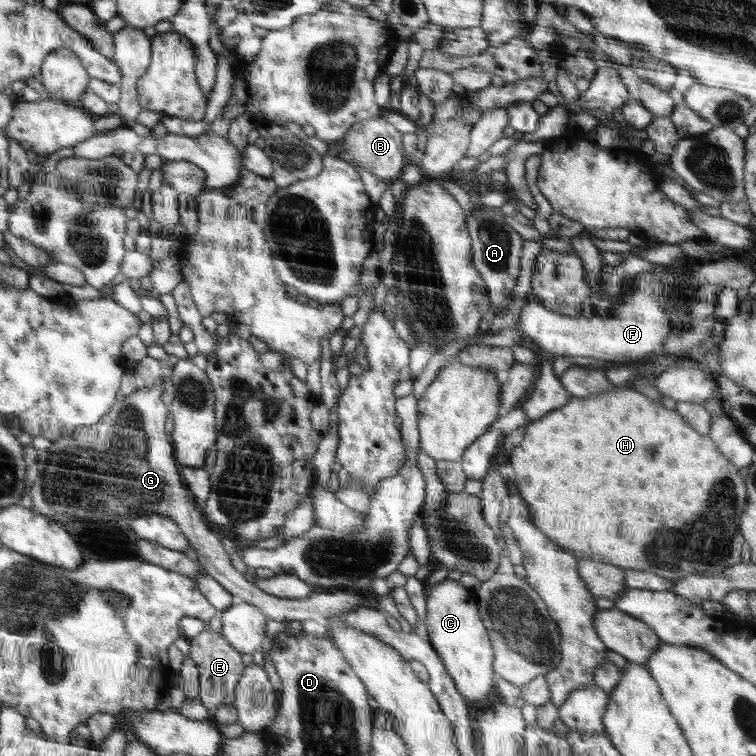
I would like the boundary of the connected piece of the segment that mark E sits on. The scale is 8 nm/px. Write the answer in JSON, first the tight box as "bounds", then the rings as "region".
{"bounds":[189,629,246,714],"region":[[[212,629],[203,630],[198,636],[189,640],[189,643],[189,656],[196,663],[199,672],[198,699],[207,706],[210,714],[213,714],[220,706],[235,701],[235,688],[246,668],[242,661],[242,653],[232,648],[222,633],[214,632]]]}

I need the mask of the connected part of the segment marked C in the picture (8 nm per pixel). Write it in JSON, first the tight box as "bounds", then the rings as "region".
{"bounds":[426,579,495,703],"region":[[[445,579],[440,582],[437,586],[430,587],[426,589],[427,597],[426,597],[426,628],[429,634],[429,641],[431,642],[431,645],[434,647],[434,650],[440,655],[440,658],[442,659],[442,662],[444,663],[444,666],[446,667],[446,670],[448,671],[448,674],[452,677],[452,680],[455,682],[456,688],[458,689],[458,692],[464,696],[466,700],[468,700],[468,703],[470,702],[484,702],[484,700],[490,700],[492,696],[494,696],[494,686],[495,682],[492,681],[492,678],[494,678],[494,671],[493,671],[493,648],[490,642],[490,637],[488,636],[488,631],[486,630],[486,627],[483,625],[482,619],[479,615],[479,606],[476,601],[475,594],[471,592],[471,590],[468,590],[464,588],[464,586],[456,580],[450,580]]]}

